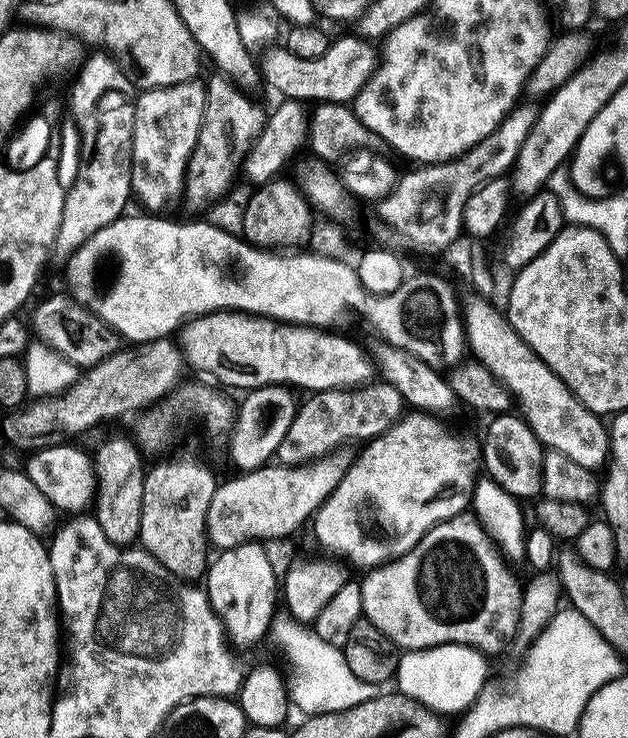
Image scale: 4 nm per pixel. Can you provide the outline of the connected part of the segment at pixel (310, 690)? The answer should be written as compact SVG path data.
M282 612L275 615L270 632L273 638L275 636L277 646L293 667L292 680L290 676L288 682L289 699L295 709L297 707L304 712L303 715L318 716L322 713L341 712L381 695L379 685L364 683L355 677L346 663L343 649L323 642L314 630L294 619L291 613Z

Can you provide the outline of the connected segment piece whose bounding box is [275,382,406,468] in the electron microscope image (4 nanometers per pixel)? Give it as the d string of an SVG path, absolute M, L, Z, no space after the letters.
M376 383L311 393L307 397L309 400L297 407L294 422L290 422L290 430L286 430L286 438L282 438L276 447L275 459L281 465L297 468L299 464L310 464L333 453L346 440L356 438L359 442L367 442L382 435L400 419L406 405L393 384Z

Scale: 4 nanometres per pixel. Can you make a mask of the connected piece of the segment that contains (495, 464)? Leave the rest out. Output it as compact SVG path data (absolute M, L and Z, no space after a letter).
M496 414L491 417L488 424L488 433L482 440L482 468L487 475L502 490L510 495L523 498L532 496L536 498L544 490L544 454L545 447L540 443L539 438L530 430L530 426L519 415Z

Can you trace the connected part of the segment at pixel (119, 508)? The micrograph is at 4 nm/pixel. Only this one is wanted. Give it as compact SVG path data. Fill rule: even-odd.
M122 437L108 440L94 452L94 467L98 477L98 497L94 517L106 534L109 545L132 546L140 539L142 498L146 467L140 462L141 451ZM128 544L128 545L124 545Z

